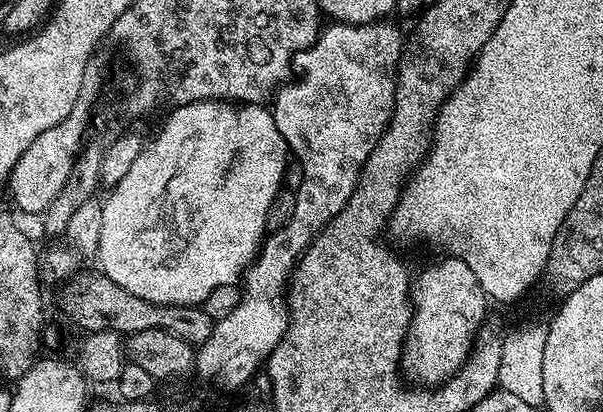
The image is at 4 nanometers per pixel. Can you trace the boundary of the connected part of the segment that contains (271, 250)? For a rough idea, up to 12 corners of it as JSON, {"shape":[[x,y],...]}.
{"shape":[[331,23],[274,94],[303,178],[194,372],[242,390],[395,110],[405,37]]}

